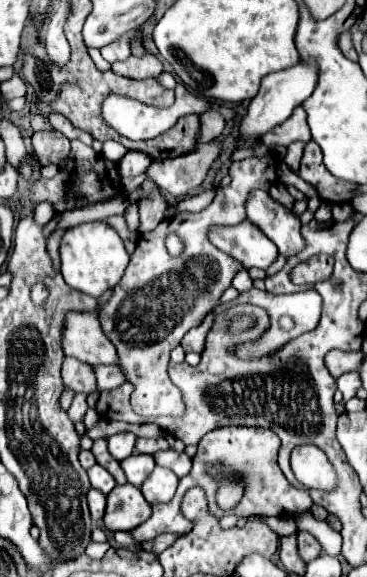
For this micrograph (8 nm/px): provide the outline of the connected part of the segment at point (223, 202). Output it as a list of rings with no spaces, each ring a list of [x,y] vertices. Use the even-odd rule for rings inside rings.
[[[267,155],[263,159],[251,157],[251,159],[243,159],[243,161],[233,161],[229,171],[231,171],[231,183],[227,187],[215,189],[215,199],[211,201],[209,207],[205,207],[199,213],[179,213],[173,219],[163,219],[153,231],[143,233],[139,237],[137,249],[131,257],[131,263],[129,263],[123,279],[119,281],[119,287],[113,289],[113,297],[99,313],[99,317],[103,321],[103,333],[109,337],[109,341],[117,349],[117,355],[121,357],[121,371],[125,371],[127,381],[135,387],[135,391],[131,395],[131,405],[137,415],[143,415],[143,417],[161,417],[161,415],[181,417],[183,415],[185,405],[181,401],[181,393],[177,391],[177,387],[171,383],[171,379],[167,375],[169,351],[179,345],[179,341],[191,327],[203,323],[205,315],[217,307],[223,291],[227,287],[231,287],[231,279],[235,277],[235,273],[243,269],[243,265],[239,261],[235,261],[233,257],[229,257],[227,253],[219,251],[217,247],[213,247],[209,243],[207,229],[209,229],[209,225],[213,225],[213,219],[245,219],[245,199],[247,199],[249,191],[253,191],[253,189],[269,191],[269,187],[277,179],[275,159],[271,155]],[[169,233],[175,233],[185,245],[185,249],[179,257],[171,257],[165,249],[165,239]]]

